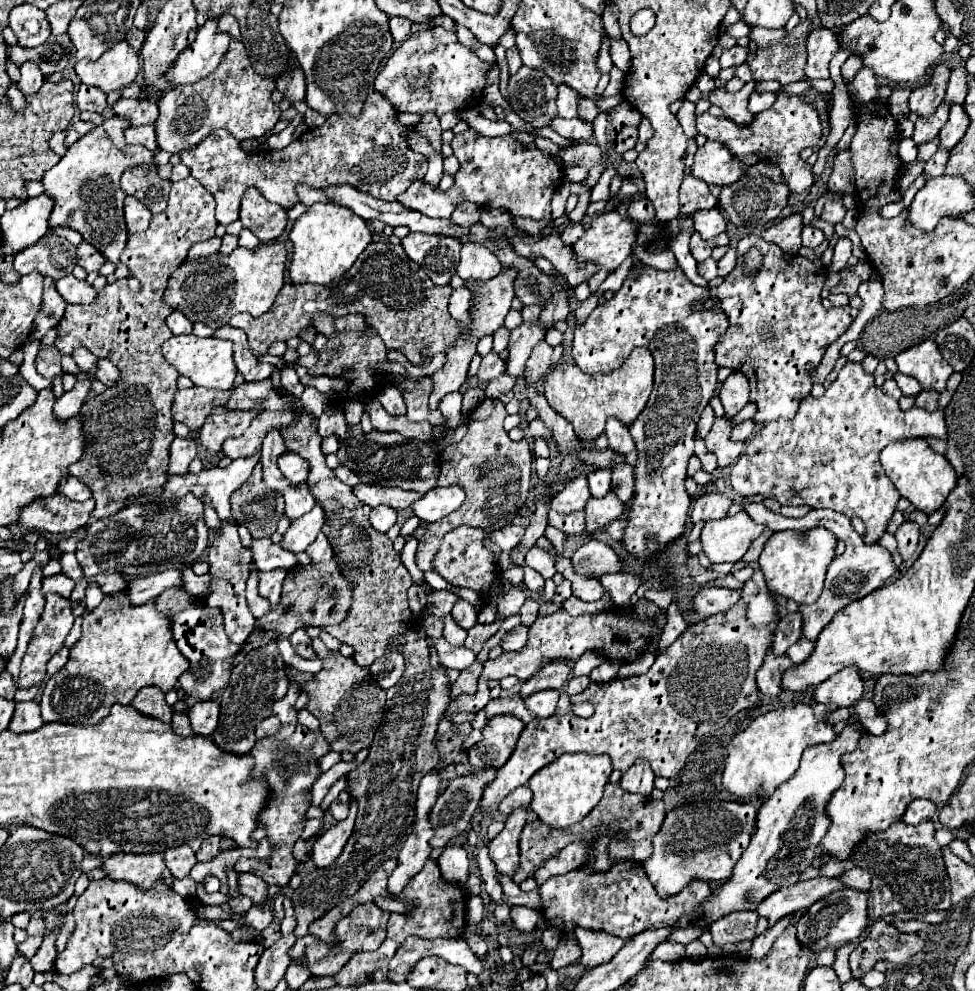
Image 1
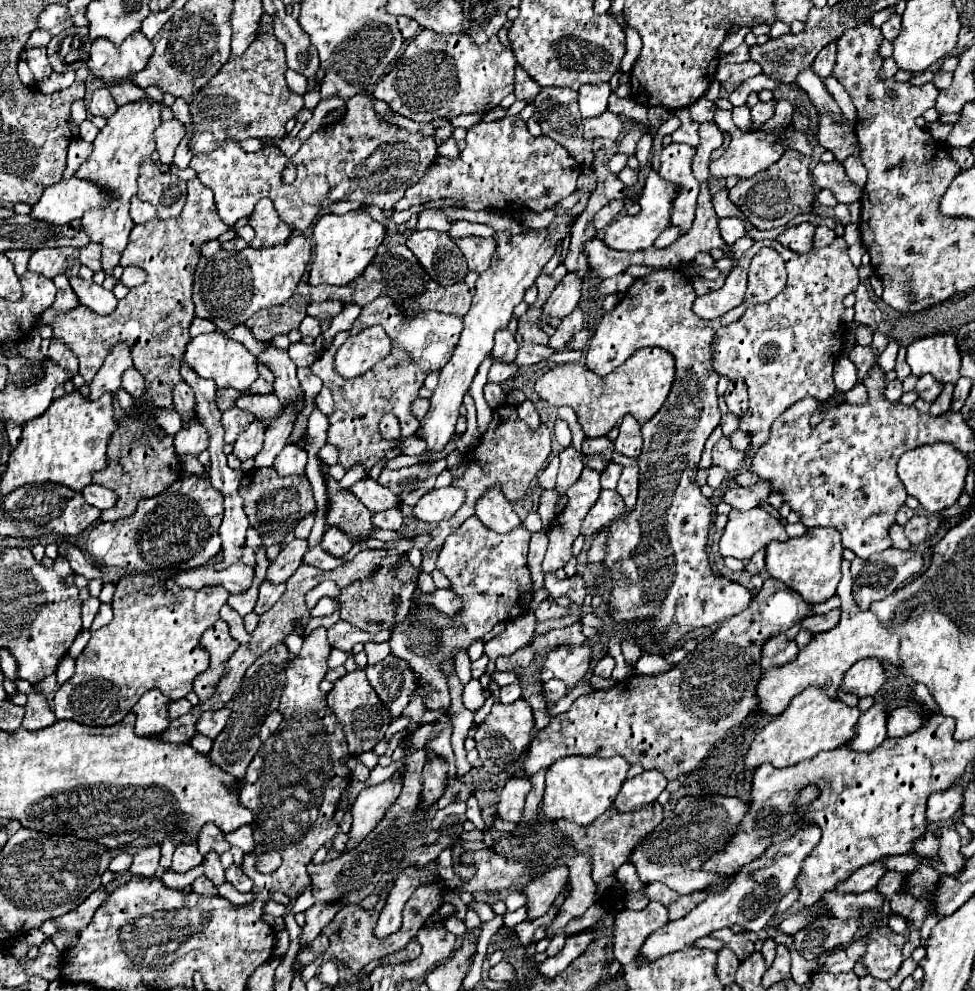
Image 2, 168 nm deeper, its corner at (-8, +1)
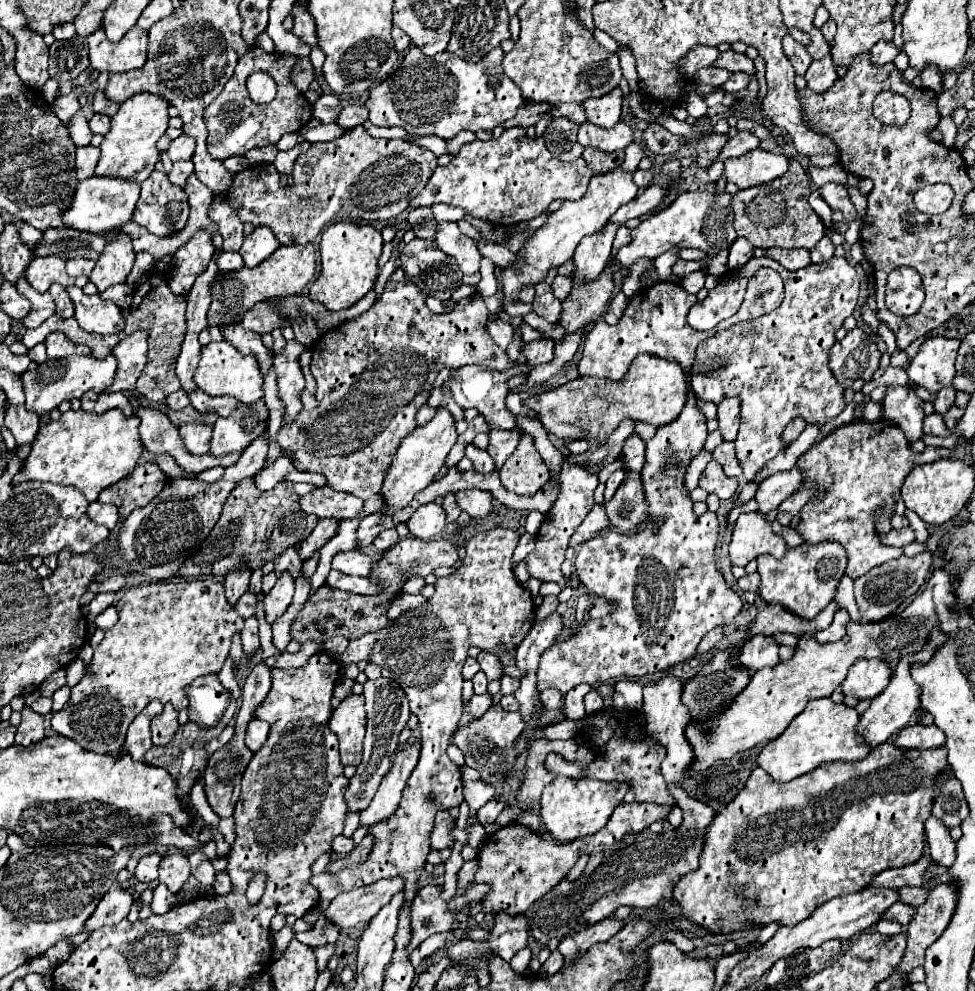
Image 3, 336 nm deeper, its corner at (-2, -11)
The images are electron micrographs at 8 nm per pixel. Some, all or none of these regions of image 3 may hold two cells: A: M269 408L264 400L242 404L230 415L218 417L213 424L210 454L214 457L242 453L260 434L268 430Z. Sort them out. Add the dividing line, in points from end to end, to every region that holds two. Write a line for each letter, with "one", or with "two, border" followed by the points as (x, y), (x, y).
A: one

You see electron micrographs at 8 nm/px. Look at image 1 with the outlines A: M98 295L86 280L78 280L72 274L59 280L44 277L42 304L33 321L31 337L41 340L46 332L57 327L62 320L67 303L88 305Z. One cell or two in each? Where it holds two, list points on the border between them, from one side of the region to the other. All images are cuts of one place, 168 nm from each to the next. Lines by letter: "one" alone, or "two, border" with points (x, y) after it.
A: two, border (56, 281), (56, 290), (67, 302)

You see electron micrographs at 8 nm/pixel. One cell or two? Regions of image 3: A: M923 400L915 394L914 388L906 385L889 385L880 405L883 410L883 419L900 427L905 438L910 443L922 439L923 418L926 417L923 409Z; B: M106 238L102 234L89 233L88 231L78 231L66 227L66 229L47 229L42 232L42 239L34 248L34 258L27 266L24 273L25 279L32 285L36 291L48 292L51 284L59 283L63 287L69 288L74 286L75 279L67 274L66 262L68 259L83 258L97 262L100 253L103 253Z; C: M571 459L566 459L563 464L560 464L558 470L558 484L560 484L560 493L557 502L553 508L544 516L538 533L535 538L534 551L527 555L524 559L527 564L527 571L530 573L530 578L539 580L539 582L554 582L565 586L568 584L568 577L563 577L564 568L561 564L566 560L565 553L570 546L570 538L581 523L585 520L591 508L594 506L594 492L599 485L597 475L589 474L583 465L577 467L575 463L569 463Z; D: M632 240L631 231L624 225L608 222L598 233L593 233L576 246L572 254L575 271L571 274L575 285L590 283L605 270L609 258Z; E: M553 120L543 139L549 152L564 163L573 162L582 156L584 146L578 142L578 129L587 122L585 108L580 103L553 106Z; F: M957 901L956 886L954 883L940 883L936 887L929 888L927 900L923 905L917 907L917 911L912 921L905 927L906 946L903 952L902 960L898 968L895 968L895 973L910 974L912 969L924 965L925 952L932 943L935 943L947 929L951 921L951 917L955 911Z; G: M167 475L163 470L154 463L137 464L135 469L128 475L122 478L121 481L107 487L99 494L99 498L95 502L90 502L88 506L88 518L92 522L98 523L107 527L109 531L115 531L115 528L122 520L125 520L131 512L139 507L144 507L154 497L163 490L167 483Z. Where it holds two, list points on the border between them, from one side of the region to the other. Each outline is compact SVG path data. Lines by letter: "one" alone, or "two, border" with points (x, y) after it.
A: one
B: two, border (34, 256), (53, 255), (60, 257), (65, 262)
C: one
D: two, border (620, 226), (614, 234), (610, 256)
E: two, border (553, 118), (565, 116), (578, 126)
F: one
G: two, border (96, 500), (113, 504), (121, 520)

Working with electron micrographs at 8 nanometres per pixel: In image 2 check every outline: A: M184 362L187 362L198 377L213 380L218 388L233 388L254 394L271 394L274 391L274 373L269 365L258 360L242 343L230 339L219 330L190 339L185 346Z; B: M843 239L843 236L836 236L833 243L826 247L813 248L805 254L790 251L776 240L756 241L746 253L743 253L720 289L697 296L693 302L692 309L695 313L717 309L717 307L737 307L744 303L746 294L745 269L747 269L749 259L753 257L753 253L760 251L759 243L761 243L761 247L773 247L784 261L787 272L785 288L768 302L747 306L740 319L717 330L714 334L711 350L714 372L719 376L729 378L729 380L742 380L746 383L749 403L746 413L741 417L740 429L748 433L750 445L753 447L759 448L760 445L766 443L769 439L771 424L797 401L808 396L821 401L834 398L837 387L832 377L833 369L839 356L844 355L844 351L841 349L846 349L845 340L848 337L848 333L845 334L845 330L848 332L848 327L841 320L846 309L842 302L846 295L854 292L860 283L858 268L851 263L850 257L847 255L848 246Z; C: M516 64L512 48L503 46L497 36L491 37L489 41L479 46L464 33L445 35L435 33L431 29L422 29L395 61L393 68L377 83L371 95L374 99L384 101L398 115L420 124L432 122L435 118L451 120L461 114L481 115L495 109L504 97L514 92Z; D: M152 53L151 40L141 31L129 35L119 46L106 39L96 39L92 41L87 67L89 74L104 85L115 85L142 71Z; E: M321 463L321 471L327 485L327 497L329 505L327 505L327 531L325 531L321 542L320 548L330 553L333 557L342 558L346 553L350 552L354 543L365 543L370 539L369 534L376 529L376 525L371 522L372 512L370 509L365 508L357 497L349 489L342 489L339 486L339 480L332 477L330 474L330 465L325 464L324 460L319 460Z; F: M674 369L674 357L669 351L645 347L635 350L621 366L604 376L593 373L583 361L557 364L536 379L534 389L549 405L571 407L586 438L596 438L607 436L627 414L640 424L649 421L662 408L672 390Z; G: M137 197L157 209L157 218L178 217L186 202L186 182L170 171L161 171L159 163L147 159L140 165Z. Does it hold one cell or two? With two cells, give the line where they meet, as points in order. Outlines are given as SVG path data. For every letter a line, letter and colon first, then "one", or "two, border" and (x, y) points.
A: two, border (257, 359), (255, 366), (258, 374), (249, 386), (249, 390)
B: one
C: one
D: one
E: two, border (328, 527), (336, 526), (353, 543)
F: one
G: one

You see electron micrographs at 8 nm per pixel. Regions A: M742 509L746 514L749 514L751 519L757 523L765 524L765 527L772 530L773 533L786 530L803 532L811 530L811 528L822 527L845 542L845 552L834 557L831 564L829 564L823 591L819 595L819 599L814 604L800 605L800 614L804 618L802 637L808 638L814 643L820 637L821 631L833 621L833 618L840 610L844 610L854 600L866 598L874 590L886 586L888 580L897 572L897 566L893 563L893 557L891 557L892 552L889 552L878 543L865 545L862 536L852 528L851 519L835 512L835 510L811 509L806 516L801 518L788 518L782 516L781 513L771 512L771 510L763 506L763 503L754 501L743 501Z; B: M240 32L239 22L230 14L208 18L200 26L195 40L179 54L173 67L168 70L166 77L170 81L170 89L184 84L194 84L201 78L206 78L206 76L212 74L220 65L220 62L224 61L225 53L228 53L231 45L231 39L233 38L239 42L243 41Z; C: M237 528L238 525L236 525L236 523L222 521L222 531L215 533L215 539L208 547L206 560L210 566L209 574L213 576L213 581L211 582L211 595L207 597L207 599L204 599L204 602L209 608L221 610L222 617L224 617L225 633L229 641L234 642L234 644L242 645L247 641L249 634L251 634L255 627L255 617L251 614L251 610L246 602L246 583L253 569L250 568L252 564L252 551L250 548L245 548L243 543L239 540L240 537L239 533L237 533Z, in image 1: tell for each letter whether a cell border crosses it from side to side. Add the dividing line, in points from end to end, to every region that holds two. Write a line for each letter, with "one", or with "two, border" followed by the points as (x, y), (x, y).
A: one
B: two, border (218, 17), (216, 27), (220, 31), (227, 31), (232, 37)
C: one

